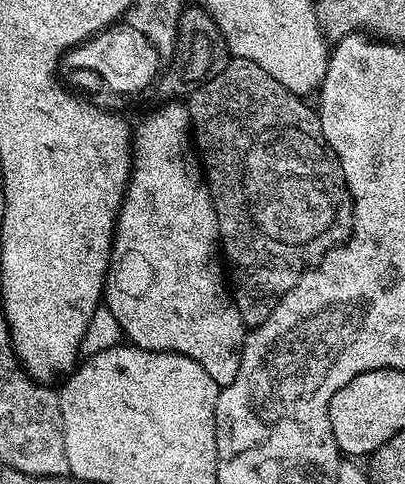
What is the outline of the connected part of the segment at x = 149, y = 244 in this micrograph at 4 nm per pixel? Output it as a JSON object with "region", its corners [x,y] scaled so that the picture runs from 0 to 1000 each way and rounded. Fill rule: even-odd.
{"region":[[[402,211],[375,240],[353,248],[346,264],[328,273],[328,329],[323,333],[323,366],[314,370],[314,397],[304,403],[304,424],[284,461],[284,490],[274,502],[274,548],[264,552],[264,579],[254,587],[254,620],[264,643],[284,659],[289,678],[304,686],[321,709],[378,723],[380,727],[435,727],[477,740],[543,798],[575,789],[585,781],[585,764],[595,756],[595,731],[605,700],[605,671],[580,630],[578,610],[556,585],[556,554],[546,543],[546,498],[541,494],[541,452],[521,415],[521,395],[511,388],[506,357],[496,345],[494,324],[477,304],[477,267],[472,238],[452,211]]]}

